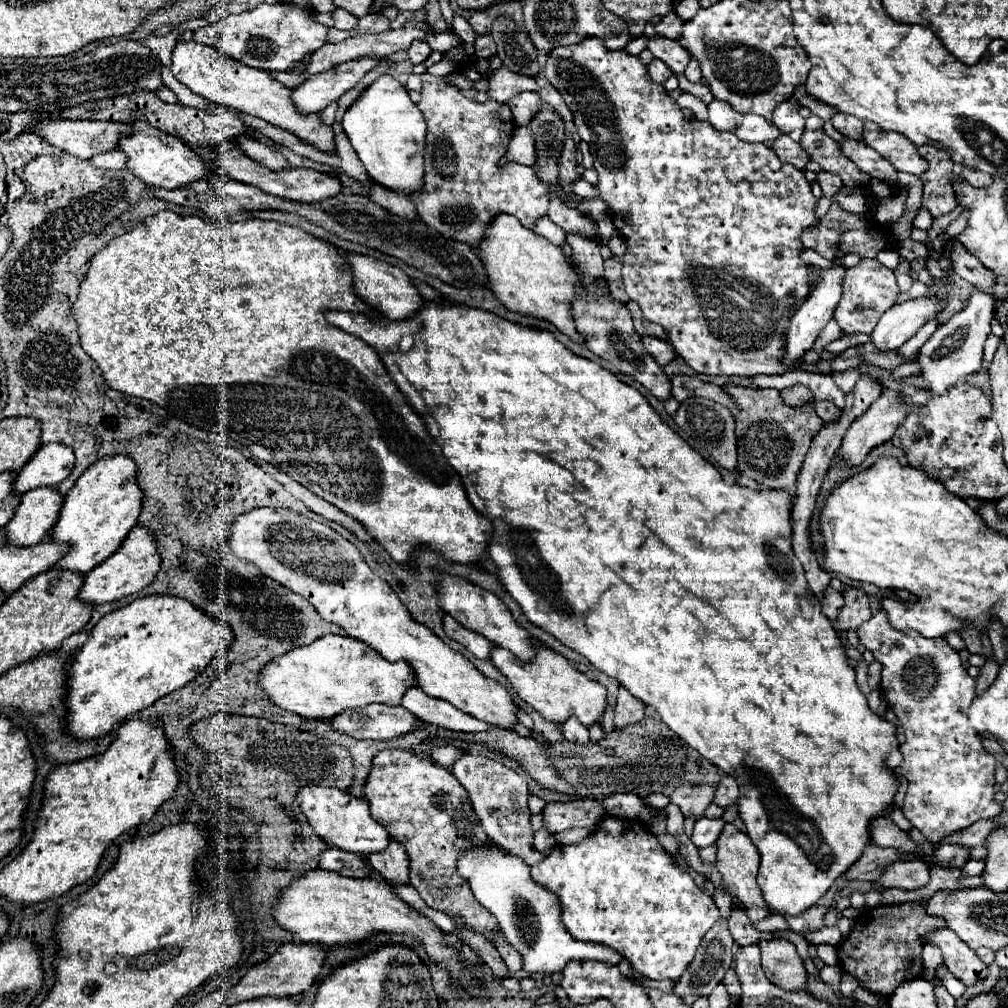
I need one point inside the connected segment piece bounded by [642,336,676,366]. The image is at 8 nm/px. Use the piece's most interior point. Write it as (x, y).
(663, 352)

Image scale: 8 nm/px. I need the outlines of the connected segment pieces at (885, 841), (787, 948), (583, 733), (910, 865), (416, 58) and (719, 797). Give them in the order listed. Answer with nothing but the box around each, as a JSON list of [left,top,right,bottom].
[[870,816,916,852],[758,938,806,990],[562,716,588,744],[878,858,930,890],[408,40,430,64],[714,774,738,808]]

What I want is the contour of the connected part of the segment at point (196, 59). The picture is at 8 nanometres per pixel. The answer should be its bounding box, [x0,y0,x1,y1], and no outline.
[172,38,334,152]

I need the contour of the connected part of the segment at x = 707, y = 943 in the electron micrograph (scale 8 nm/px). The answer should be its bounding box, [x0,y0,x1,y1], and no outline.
[674,918,734,1004]

